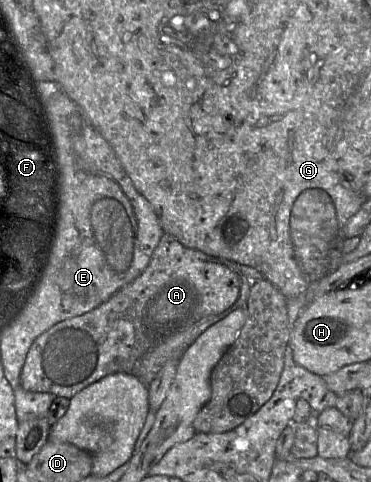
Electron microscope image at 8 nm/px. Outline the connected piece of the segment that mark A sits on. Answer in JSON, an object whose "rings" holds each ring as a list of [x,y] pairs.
{"rings":[[[164,233],[143,273],[116,292],[97,308],[80,316],[66,319],[41,334],[32,343],[20,374],[27,391],[51,393],[71,399],[76,393],[116,372],[129,372],[137,359],[166,337],[194,325],[207,316],[230,310],[241,289],[240,264],[188,248],[175,237]]]}

